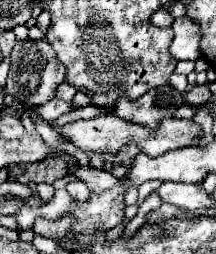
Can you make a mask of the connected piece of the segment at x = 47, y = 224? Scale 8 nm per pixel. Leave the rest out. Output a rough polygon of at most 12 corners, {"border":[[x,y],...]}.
{"border":[[39,217],[33,231],[43,237],[57,237],[73,225],[69,217],[55,221]]}

